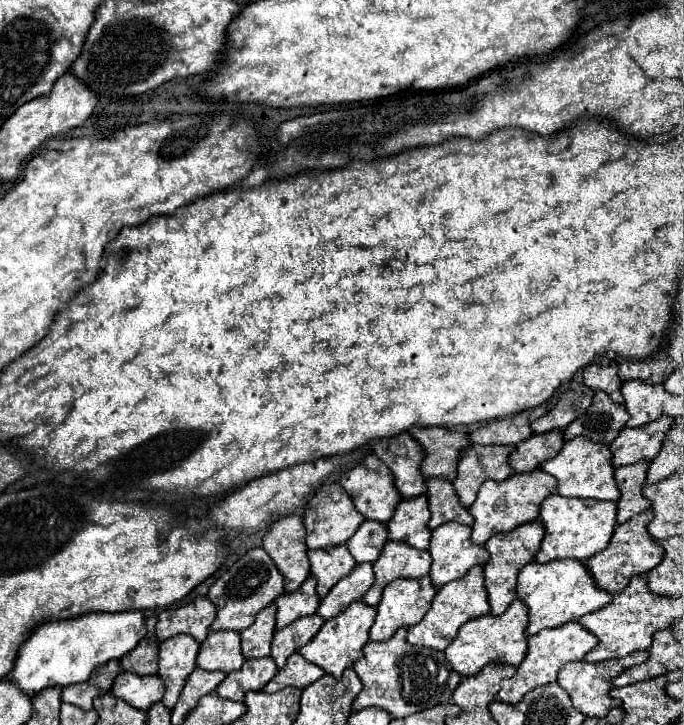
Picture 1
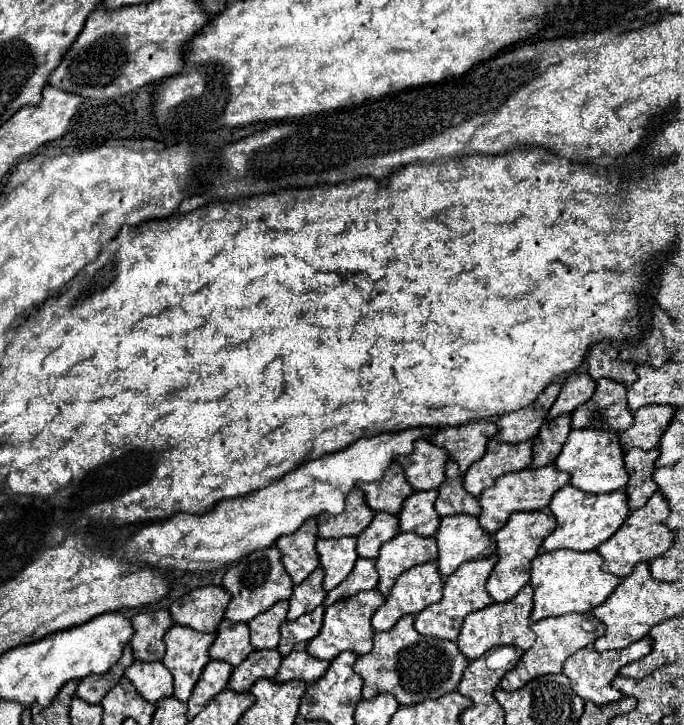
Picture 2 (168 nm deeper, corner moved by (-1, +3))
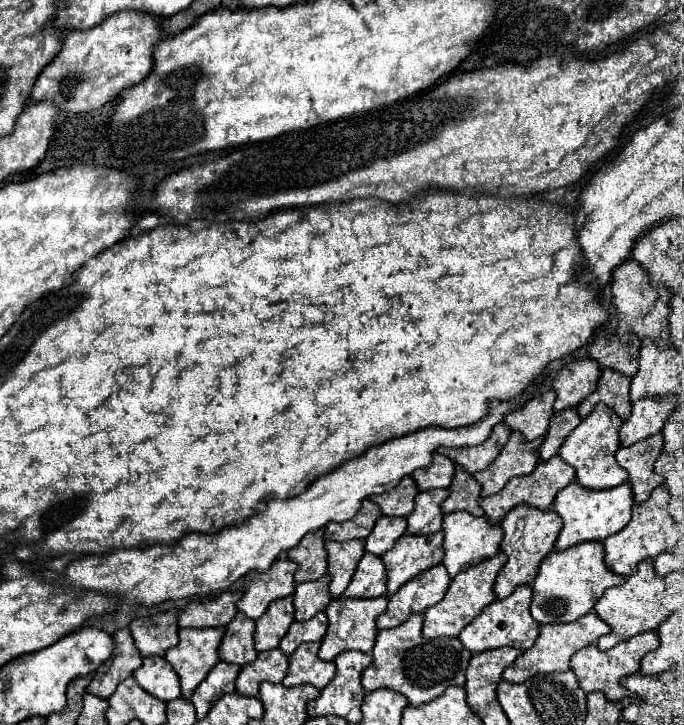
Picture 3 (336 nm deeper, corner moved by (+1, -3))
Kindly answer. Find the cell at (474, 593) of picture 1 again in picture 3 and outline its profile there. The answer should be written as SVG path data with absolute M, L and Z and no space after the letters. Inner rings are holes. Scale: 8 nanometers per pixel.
M500 551L496 557L484 559L482 563L472 565L468 571L458 573L458 577L452 579L446 597L438 605L430 607L424 613L424 629L422 629L422 635L426 635L426 639L434 639L434 637L456 637L474 617L480 615L480 611L486 605L490 605L492 601L496 601L494 579L496 579L498 571L504 567L506 561L508 561L508 557Z

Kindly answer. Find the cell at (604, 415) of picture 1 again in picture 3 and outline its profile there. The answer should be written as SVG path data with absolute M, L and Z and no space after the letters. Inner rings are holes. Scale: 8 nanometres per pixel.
M604 367L602 375L598 379L598 387L594 393L590 393L582 403L580 403L580 417L586 417L598 403L606 403L616 411L620 419L626 419L630 415L630 381L632 377L626 377L614 369Z

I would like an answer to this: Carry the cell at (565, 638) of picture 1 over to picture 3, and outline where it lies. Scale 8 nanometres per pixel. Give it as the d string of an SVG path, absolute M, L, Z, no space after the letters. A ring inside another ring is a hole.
M588 613L584 617L580 617L578 621L572 623L558 623L558 625L540 625L540 635L536 639L536 643L526 649L510 667L506 667L506 671L502 673L502 679L510 681L510 683L520 683L526 681L528 677L536 675L536 673L554 673L554 671L568 671L570 669L570 657L586 647L598 641L598 637L610 633L610 627L596 615L596 613Z

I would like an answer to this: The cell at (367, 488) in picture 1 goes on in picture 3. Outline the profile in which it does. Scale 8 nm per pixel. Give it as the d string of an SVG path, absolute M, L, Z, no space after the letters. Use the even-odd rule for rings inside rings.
M406 477L406 479L402 479L402 483L398 487L394 487L388 493L382 493L382 495L372 495L370 501L378 503L384 515L406 517L414 511L412 501L416 495L418 495L416 483L414 483L414 493L412 493L412 477Z

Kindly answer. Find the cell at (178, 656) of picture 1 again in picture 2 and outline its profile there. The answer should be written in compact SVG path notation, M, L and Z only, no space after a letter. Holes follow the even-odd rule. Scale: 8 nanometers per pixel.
M172 625L166 635L166 655L162 663L174 677L174 697L182 703L188 701L194 683L198 681L204 665L210 661L208 647L214 641L214 633L198 633L194 629Z

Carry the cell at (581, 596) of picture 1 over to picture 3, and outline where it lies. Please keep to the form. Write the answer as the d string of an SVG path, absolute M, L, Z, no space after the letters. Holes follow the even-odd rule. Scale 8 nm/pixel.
M584 541L564 551L552 551L538 569L530 613L542 625L576 621L594 609L596 601L608 587L622 585L624 581L622 575L616 575L606 567L604 545L600 541Z

